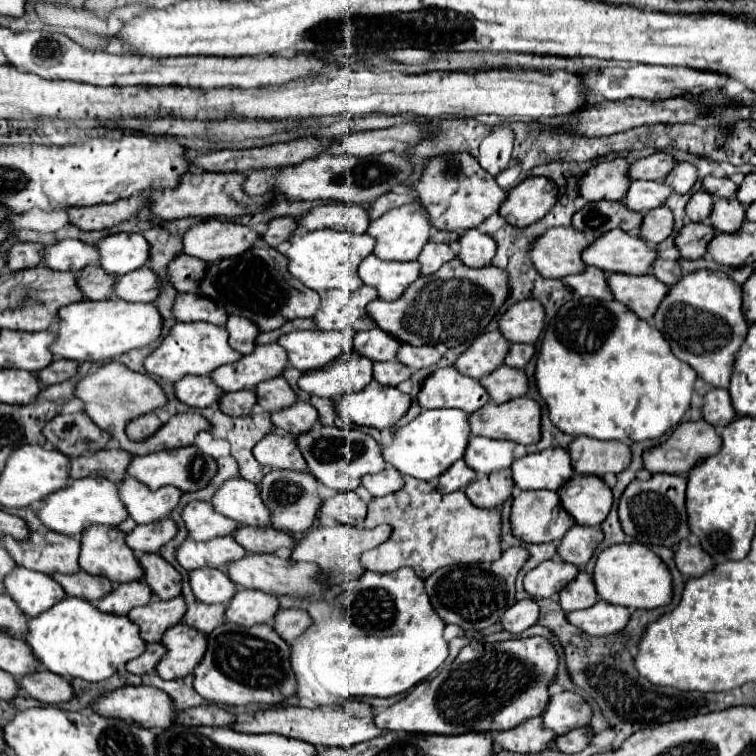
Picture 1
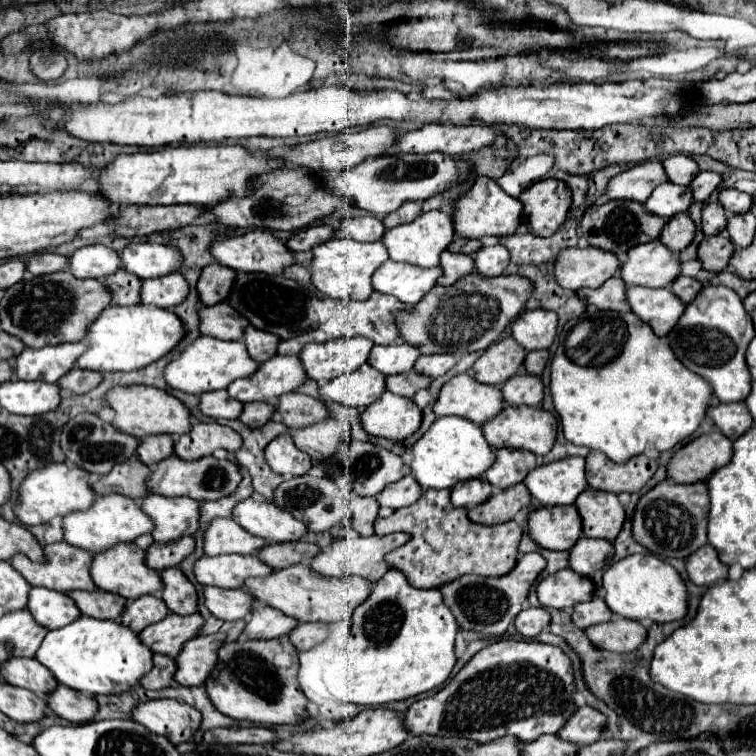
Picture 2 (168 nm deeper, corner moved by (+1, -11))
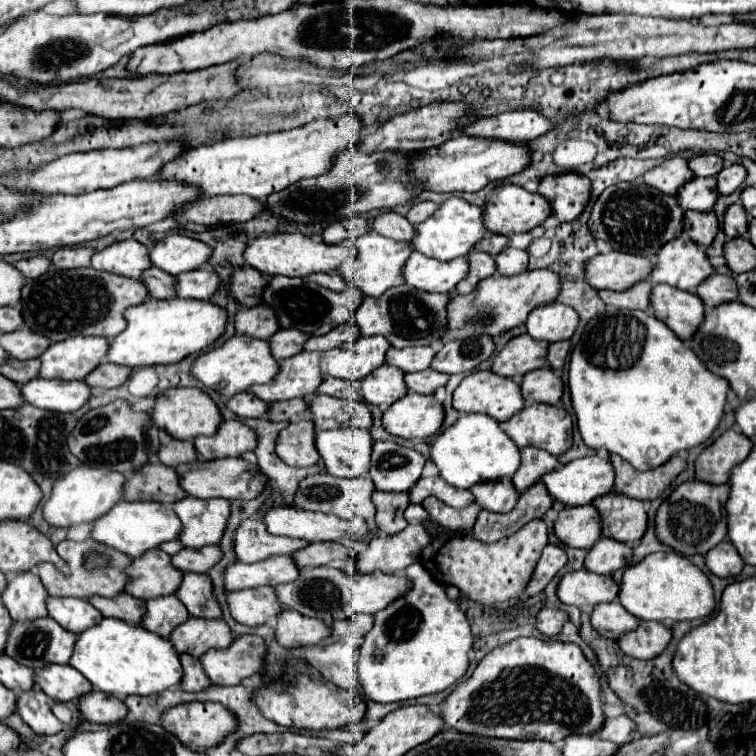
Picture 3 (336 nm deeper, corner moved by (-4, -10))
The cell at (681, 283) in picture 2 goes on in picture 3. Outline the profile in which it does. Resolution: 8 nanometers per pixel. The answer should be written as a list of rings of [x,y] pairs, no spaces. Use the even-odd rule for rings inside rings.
[[[712,274],[698,286],[698,296],[702,298],[706,310],[712,310],[720,304],[738,300],[738,286],[732,274]]]

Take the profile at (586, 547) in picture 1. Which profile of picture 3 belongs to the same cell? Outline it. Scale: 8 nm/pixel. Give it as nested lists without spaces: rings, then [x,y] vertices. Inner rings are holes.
[[[600,538],[586,556],[586,570],[594,574],[614,574],[632,562],[632,546],[612,538]]]

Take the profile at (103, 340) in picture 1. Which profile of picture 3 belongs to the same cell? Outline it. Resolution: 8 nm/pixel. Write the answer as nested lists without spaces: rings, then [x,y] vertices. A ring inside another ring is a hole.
[[[150,298],[148,302],[128,308],[124,316],[128,320],[128,326],[122,334],[110,340],[106,360],[130,368],[174,364],[190,354],[198,354],[204,348],[212,346],[226,332],[228,322],[226,308],[212,304],[210,300],[194,300],[194,298],[170,298],[170,300]]]

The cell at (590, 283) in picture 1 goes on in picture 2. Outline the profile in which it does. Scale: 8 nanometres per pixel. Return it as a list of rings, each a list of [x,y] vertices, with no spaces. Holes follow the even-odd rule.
[[[619,277],[607,279],[597,289],[579,289],[577,295],[585,301],[595,305],[597,309],[609,309],[609,311],[629,311],[629,305],[625,303],[625,283]]]

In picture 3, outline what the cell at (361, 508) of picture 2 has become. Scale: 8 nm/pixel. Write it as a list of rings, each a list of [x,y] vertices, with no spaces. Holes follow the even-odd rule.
[[[374,492],[372,496],[376,504],[376,526],[382,534],[398,534],[408,526],[404,518],[404,510],[410,504],[410,496],[406,492],[402,494],[386,494],[386,492]]]

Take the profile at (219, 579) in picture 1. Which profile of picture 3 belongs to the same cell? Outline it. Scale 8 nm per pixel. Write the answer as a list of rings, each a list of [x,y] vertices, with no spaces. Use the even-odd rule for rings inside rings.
[[[272,586],[230,592],[226,602],[234,620],[246,626],[268,624],[282,612],[282,604],[278,602],[278,596],[274,594]]]

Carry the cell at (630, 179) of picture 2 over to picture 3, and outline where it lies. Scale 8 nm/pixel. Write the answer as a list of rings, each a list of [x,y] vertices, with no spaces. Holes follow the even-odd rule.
[[[672,156],[664,164],[648,170],[644,174],[646,184],[650,184],[666,194],[676,194],[682,184],[690,182],[690,178],[694,178],[694,172],[690,170],[688,160],[680,158],[680,156]]]

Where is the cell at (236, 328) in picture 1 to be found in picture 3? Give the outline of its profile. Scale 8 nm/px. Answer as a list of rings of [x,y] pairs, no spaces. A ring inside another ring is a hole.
[[[278,330],[268,342],[270,342],[274,358],[284,360],[302,352],[302,346],[308,338],[310,334],[302,334],[300,330]]]

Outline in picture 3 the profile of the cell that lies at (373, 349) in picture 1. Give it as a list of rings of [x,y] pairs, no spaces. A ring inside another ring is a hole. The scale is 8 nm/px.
[[[430,346],[422,348],[390,348],[386,354],[386,362],[404,370],[404,372],[420,372],[430,368],[430,362],[434,358],[434,350]]]

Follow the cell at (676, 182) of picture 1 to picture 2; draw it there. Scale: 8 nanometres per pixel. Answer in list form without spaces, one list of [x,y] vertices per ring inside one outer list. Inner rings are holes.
[[[701,171],[695,175],[693,183],[689,185],[693,191],[693,201],[707,201],[707,197],[721,185],[721,177],[713,171]]]

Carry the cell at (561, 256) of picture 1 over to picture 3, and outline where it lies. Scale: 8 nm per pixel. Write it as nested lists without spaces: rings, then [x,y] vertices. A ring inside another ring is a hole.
[[[610,252],[598,254],[586,264],[586,280],[596,290],[628,290],[630,286],[646,280],[654,270],[654,262],[644,256]]]

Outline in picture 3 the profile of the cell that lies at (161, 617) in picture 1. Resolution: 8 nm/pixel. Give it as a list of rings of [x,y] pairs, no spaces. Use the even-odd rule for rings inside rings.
[[[188,618],[188,622],[180,624],[172,634],[170,642],[178,650],[178,654],[190,654],[200,658],[210,648],[226,648],[234,642],[232,630],[224,620],[204,620],[204,618]]]

